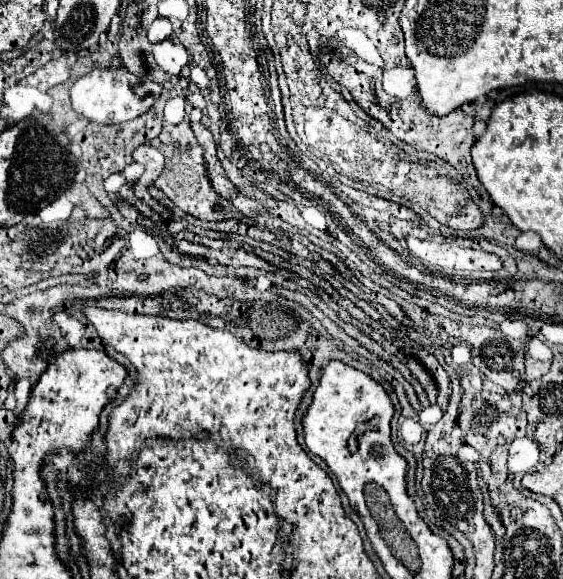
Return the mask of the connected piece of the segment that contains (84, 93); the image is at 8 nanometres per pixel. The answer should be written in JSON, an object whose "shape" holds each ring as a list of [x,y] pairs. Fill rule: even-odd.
{"shape":[[[125,66],[119,68],[95,68],[89,74],[81,76],[71,86],[71,102],[73,110],[79,116],[85,116],[91,122],[99,124],[117,124],[125,120],[133,120],[141,114],[145,114],[155,100],[159,98],[163,86],[153,80],[143,80],[129,72]]]}

